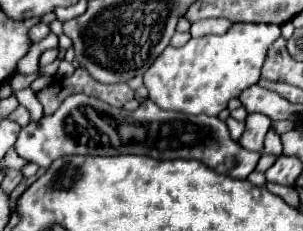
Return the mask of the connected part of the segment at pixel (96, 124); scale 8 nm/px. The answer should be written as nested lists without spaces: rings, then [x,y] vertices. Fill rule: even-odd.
[[[70,95],[56,113],[32,121],[22,127],[16,151],[22,159],[48,169],[54,159],[66,155],[150,155],[154,159],[198,159],[216,173],[246,179],[260,153],[246,151],[232,141],[228,127],[218,117],[210,115],[186,115],[176,111],[164,111],[154,101],[146,99],[136,111],[112,107],[90,95]]]

